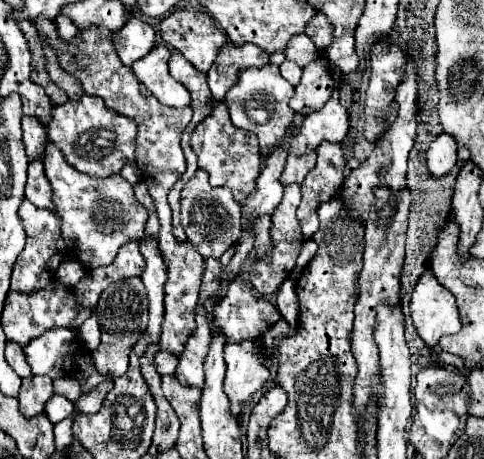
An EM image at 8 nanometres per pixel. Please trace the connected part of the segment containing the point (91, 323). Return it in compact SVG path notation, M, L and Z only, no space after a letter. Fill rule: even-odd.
M94 313L78 329L78 339L84 343L86 349L96 349L100 345L100 329L98 329L98 319Z

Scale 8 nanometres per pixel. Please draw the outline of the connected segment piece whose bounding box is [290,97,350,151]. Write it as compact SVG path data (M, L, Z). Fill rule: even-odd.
M330 97L326 105L310 115L306 115L300 133L292 139L290 151L312 151L322 139L342 141L350 127L350 115L340 99Z

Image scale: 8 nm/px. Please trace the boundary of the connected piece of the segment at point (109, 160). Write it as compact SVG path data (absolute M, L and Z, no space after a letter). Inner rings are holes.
M84 95L80 101L66 101L62 105L54 105L52 119L48 125L48 139L56 143L66 161L90 175L90 177L110 177L114 173L120 173L120 169L126 163L134 163L134 153L136 153L136 123L132 119L126 119L102 103L102 99ZM82 133L92 133L92 149L86 151L84 147L78 145L78 137Z

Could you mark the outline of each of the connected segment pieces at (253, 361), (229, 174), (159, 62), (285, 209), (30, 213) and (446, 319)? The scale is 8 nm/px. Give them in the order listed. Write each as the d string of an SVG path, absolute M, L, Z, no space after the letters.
M252 341L226 343L224 357L228 367L224 379L224 391L232 405L230 411L238 417L244 403L268 381L270 373L266 367L262 367L256 353L256 345Z
M220 103L218 107L212 109L212 113L194 129L190 143L194 153L198 155L198 167L210 173L210 185L230 187L234 193L234 199L242 203L242 199L246 199L246 195L254 189L256 177L262 171L262 159L260 159L258 141L254 139L254 135L232 125L226 103Z
M158 45L150 51L150 55L140 59L138 63L134 63L132 71L134 71L136 79L160 103L164 103L168 107L186 107L190 103L190 93L186 91L186 87L182 87L182 83L178 83L176 79L170 77L170 73L168 73L170 55L172 53L164 45Z
M292 183L292 185L286 185L284 187L284 199L282 203L278 205L278 209L272 213L272 229L270 229L270 235L272 235L272 243L274 243L274 251L270 253L270 257L266 257L264 261L254 261L252 265L252 271L250 271L250 283L262 293L262 295L270 295L274 293L282 281L288 279L290 271L294 269L296 265L296 259L300 255L300 249L302 249L302 243L304 243L304 235L300 231L300 223L296 219L296 209L300 205L300 185L298 183Z
M28 199L22 201L20 207L20 217L22 217L22 225L26 231L26 247L24 251L18 255L18 261L14 265L12 271L12 291L36 291L38 287L46 287L46 283L50 283L54 279L54 271L58 269L58 265L64 259L64 241L60 235L60 217L54 211L48 209L40 209L34 203L30 203Z
M426 271L426 275L418 279L410 311L414 327L428 347L434 347L442 335L460 331L454 295L436 283L432 271Z

